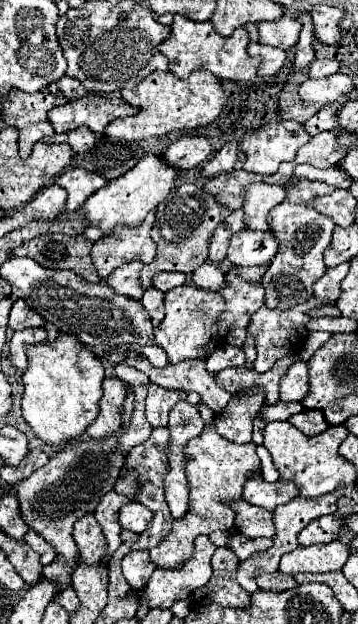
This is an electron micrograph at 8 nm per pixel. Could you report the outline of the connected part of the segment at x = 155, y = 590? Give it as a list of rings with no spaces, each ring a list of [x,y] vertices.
[[[199,535],[195,539],[195,553],[193,557],[181,567],[181,569],[155,569],[155,573],[151,575],[147,587],[141,591],[141,595],[149,601],[149,607],[171,607],[175,601],[179,599],[187,599],[193,591],[197,591],[199,587],[203,587],[209,579],[211,579],[211,557],[215,553],[217,545],[211,543],[211,539],[207,535]]]

